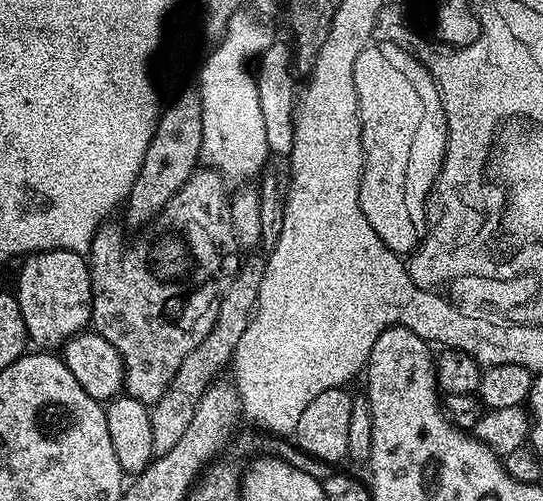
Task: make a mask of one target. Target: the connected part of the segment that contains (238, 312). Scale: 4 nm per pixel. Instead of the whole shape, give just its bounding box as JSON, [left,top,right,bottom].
[150,255,265,454]

